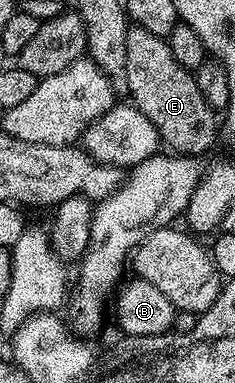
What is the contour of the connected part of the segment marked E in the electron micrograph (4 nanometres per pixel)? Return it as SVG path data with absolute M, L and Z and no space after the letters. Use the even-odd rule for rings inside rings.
M135 26L129 27L126 34L126 74L124 77L128 83L127 95L132 95L131 103L142 114L146 114L150 122L154 122L161 141L167 147L169 144L172 147L169 149L173 153L200 158L203 157L203 152L208 152L215 146L216 124L218 128L217 113L206 102L202 90L198 90L195 75L189 69L178 66L174 54L170 54L170 46L165 37L150 34L150 30L142 30Z

